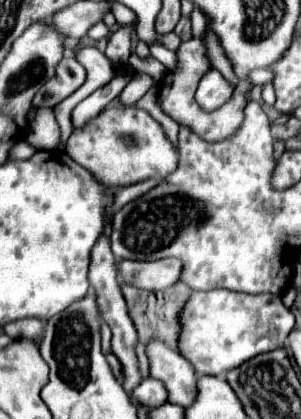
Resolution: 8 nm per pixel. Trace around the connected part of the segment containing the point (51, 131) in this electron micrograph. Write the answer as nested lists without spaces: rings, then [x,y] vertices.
[[[37,109],[35,121],[29,125],[27,135],[23,137],[35,151],[55,151],[59,147],[59,125],[51,109]]]

